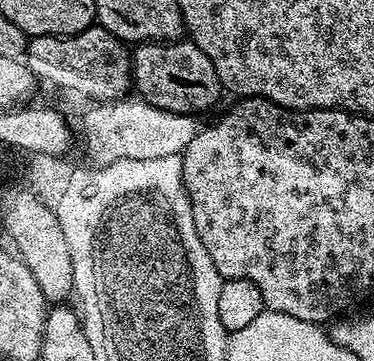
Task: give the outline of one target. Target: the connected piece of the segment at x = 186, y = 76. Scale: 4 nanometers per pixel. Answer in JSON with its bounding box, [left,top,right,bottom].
[131,41,222,115]

